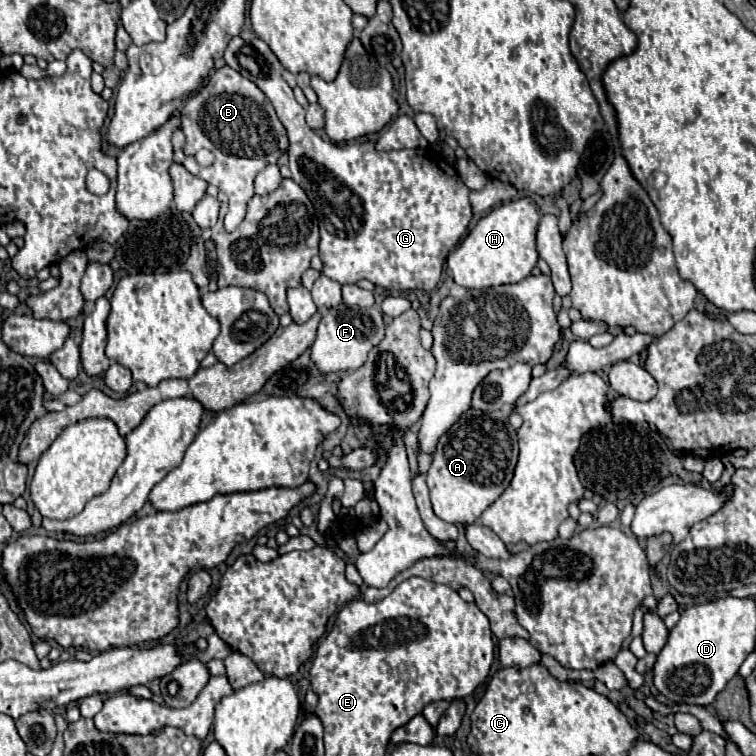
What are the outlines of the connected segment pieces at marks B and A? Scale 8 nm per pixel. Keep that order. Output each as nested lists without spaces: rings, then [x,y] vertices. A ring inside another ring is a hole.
[[[223,66],[213,72],[209,82],[193,94],[183,106],[181,130],[185,134],[183,146],[183,166],[203,178],[209,184],[215,184],[229,198],[229,212],[225,216],[225,228],[233,232],[245,218],[245,208],[253,196],[253,180],[267,166],[275,164],[279,156],[289,148],[285,126],[279,122],[275,108],[267,96],[237,70]],[[207,148],[213,152],[215,162],[207,168],[199,166],[195,154]]]
[[[467,410],[457,424],[445,432],[437,444],[431,468],[427,472],[427,486],[435,514],[451,524],[475,522],[481,512],[495,502],[513,478],[517,464],[517,434],[503,412]]]

